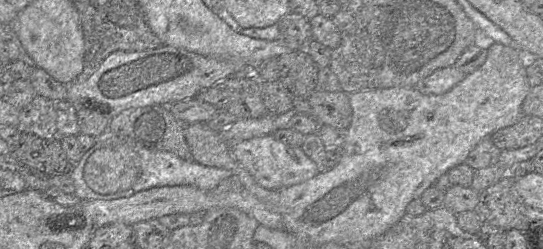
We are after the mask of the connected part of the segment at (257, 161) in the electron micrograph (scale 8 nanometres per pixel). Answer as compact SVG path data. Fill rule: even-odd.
M272 134L242 141L230 148L239 165L248 171L258 185L268 190L287 188L307 181L319 173L315 163L300 147L282 143Z

